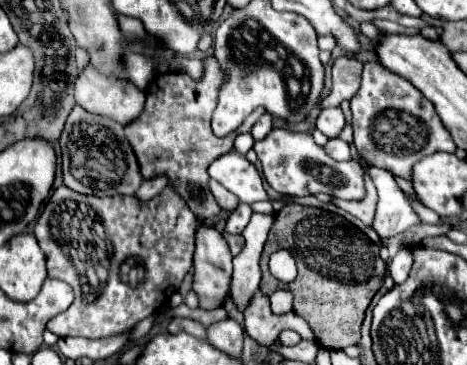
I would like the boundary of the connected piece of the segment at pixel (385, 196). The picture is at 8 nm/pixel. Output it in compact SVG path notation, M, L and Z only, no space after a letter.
M367 167L365 169L371 177L371 181L377 187L379 203L377 213L373 221L373 229L381 239L403 233L415 225L421 225L419 215L411 207L409 197L403 193L403 189L397 185L395 177L383 169Z

